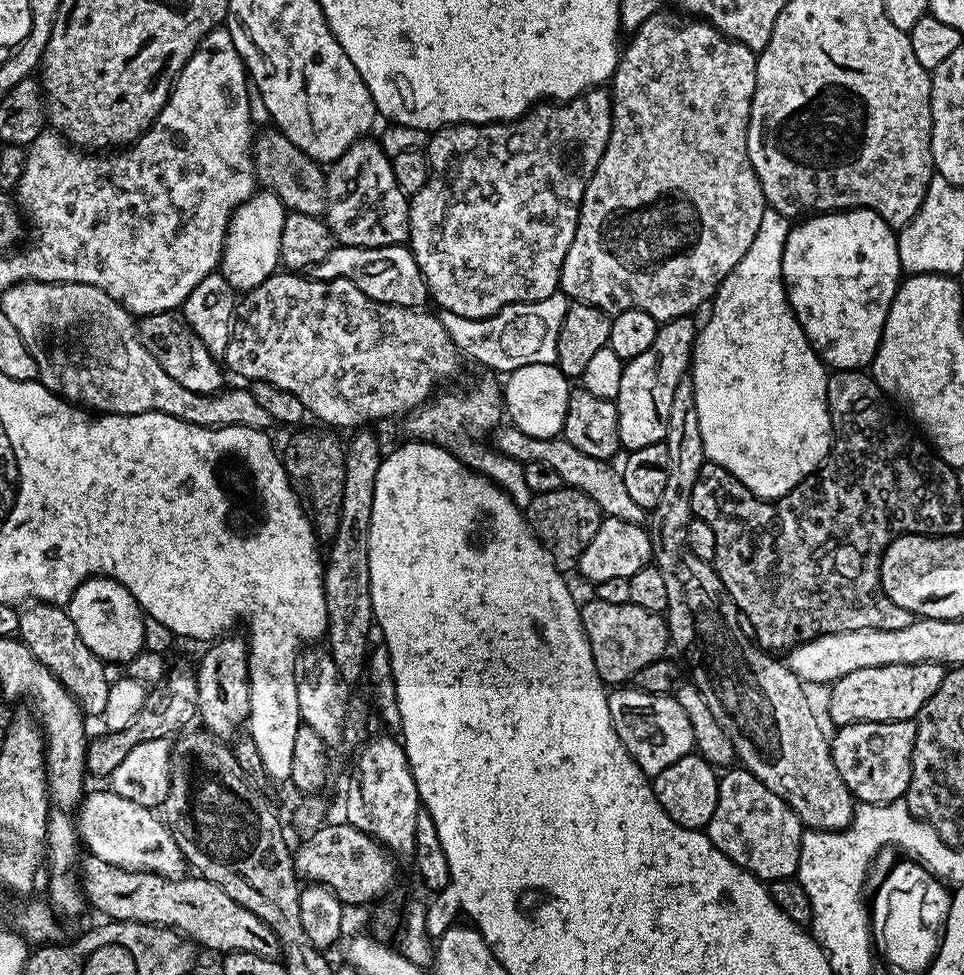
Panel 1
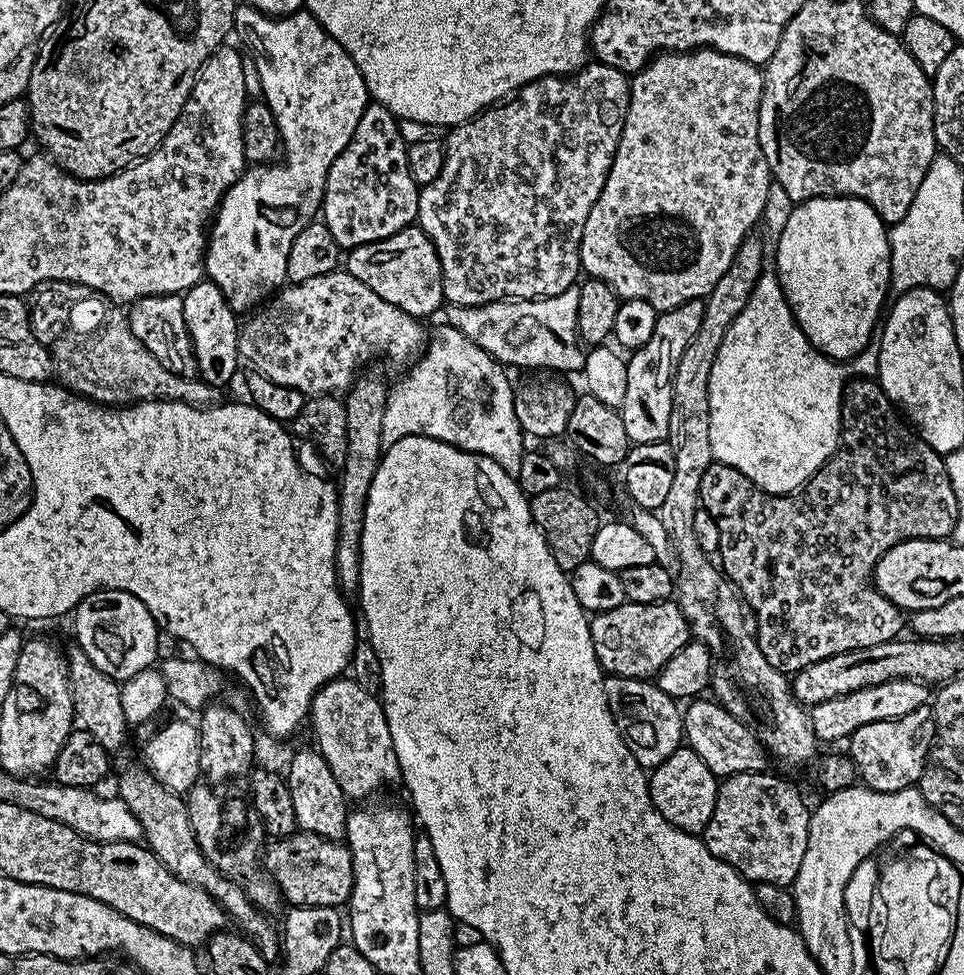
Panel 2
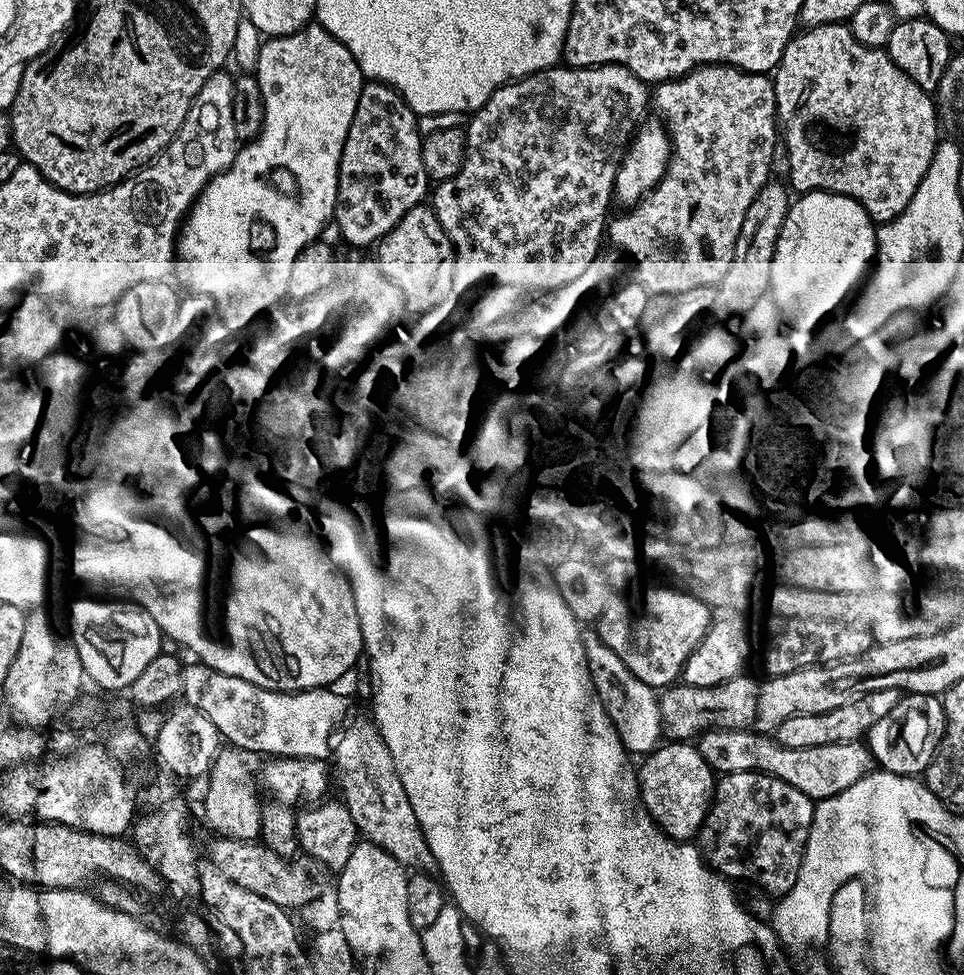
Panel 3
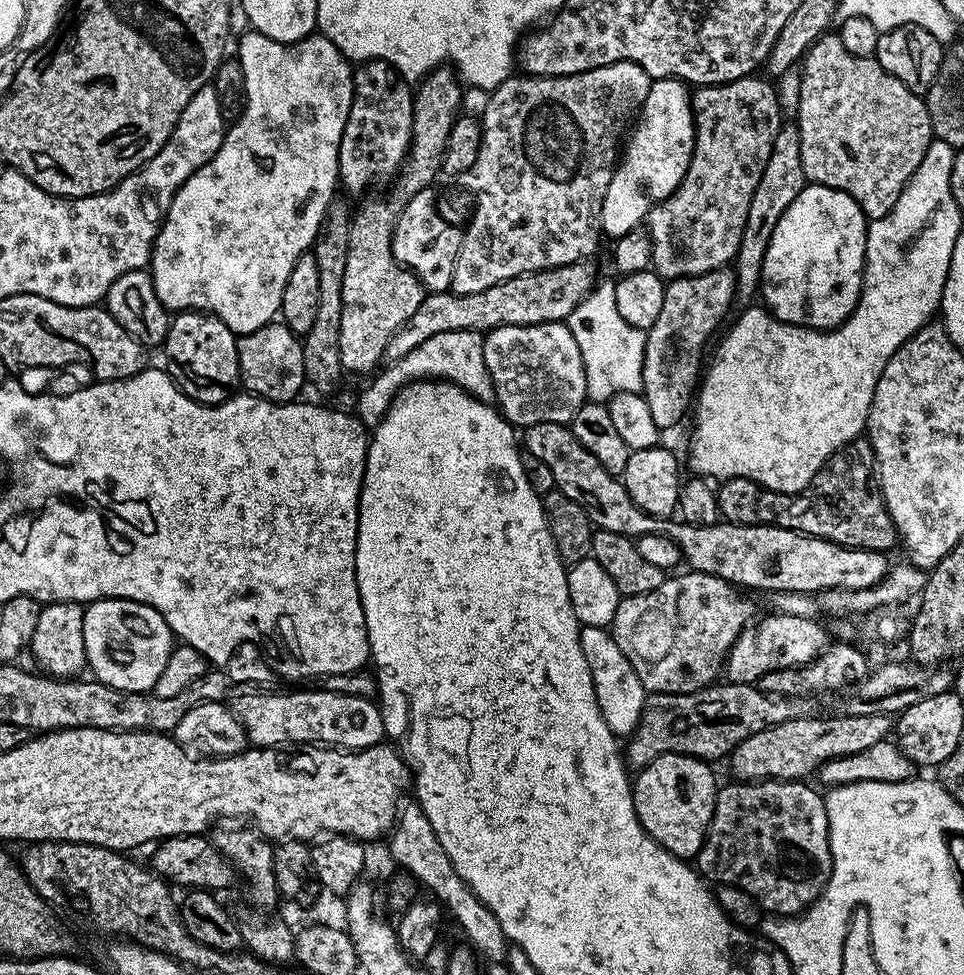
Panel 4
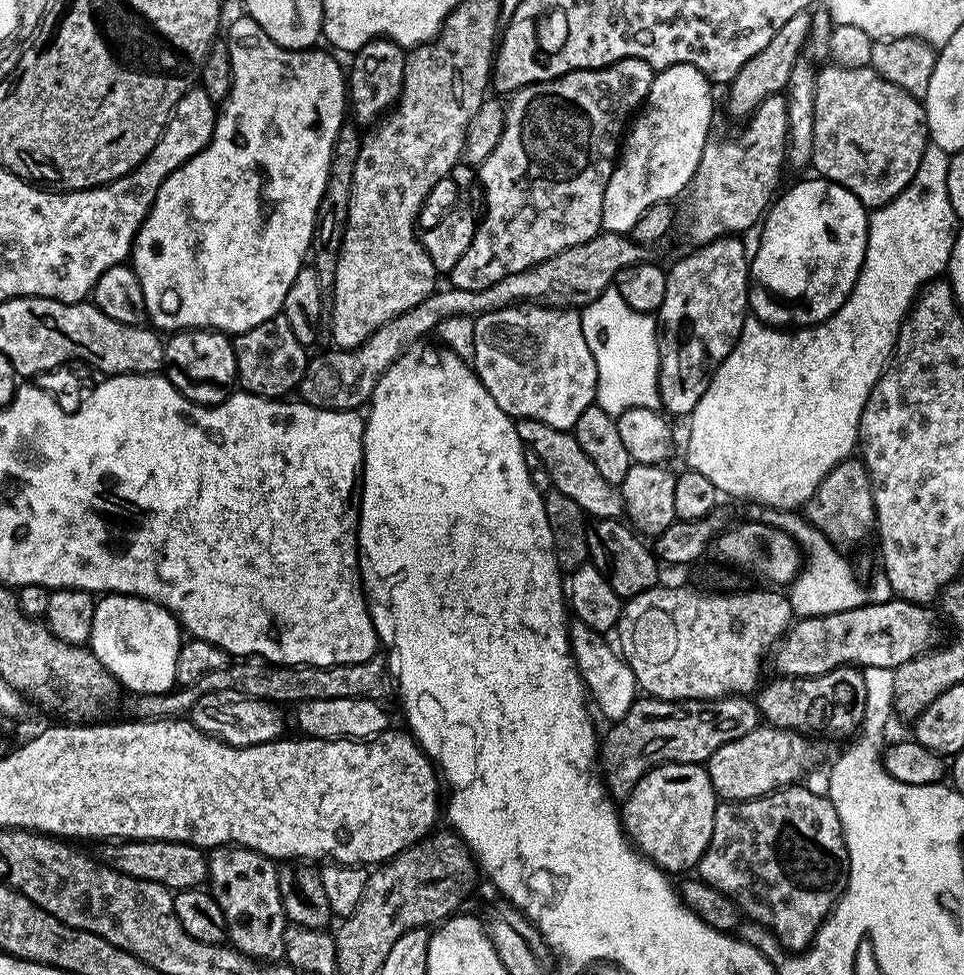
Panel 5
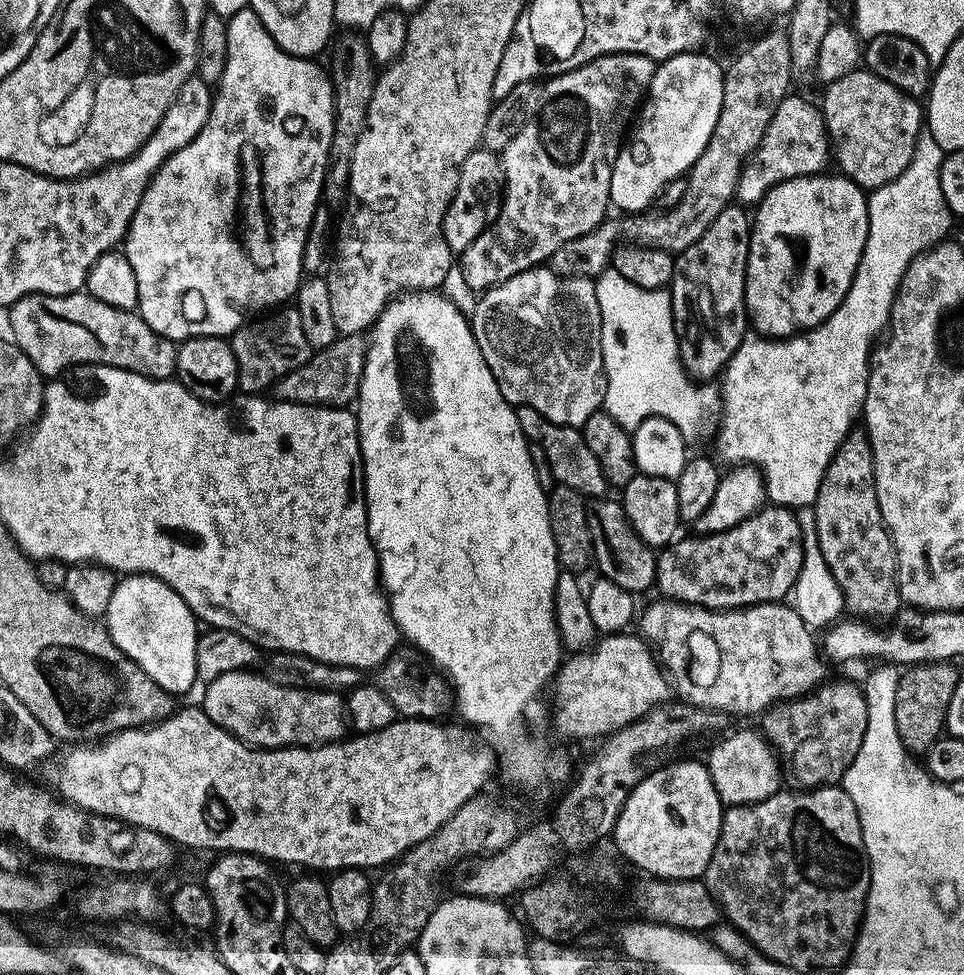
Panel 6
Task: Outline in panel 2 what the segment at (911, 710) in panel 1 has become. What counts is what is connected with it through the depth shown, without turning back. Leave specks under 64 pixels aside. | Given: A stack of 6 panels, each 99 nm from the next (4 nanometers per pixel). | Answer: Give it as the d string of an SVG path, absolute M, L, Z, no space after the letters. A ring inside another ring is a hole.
M887 680L862 690L854 690L845 696L834 698L830 702L811 705L810 719L817 741L847 741L862 726L879 720L897 720L902 714L910 714L910 710L925 707L930 700L929 685L918 680ZM929 692L929 696L928 696Z

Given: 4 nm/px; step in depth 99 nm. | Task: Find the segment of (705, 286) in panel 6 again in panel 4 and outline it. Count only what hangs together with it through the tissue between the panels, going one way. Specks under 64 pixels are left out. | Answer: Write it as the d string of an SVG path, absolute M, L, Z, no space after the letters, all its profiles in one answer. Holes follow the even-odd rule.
M727 267L665 283L662 310L644 337L642 366L642 394L646 398L646 406L650 406L650 415L660 429L674 427L683 418L684 411L687 408L689 411L702 379L700 359L704 356L704 347L716 331L721 331L720 323L729 319L728 311L735 300L736 278Z

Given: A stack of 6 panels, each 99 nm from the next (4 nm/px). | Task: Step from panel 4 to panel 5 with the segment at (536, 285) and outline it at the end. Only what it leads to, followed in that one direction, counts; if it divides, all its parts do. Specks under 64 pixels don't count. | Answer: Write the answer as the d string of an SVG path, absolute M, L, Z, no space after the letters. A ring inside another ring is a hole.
M601 231L600 235L578 246L570 246L546 262L536 264L525 272L502 278L502 282L494 282L494 286L486 286L486 290L441 287L431 292L422 302L418 302L418 306L386 322L360 347L331 350L332 352L324 352L321 356L313 355L300 380L299 399L315 408L329 408L340 412L363 409L372 399L374 386L385 370L399 358L401 352L423 341L427 332L435 333L436 327L444 319L451 316L475 318L484 312L511 308L521 302L540 302L543 301L543 296L548 296L551 292L569 292L572 296L595 298L613 287L616 275L623 268L631 268L633 264L651 263L655 259L654 250L653 247L637 244L631 235Z

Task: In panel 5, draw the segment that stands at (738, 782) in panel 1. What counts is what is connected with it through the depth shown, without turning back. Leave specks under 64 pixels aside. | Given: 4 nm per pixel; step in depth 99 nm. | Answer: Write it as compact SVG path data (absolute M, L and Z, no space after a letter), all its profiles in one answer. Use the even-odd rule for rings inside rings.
M804 786L781 788L772 792L769 796L759 796L753 800L730 800L717 803L716 813L714 814L714 830L710 834L710 842L706 846L698 865L699 879L706 881L710 886L714 886L714 890L722 890L722 894L729 896L751 923L772 929L772 933L780 939L781 944L792 954L803 952L812 943L817 930L824 923L824 919L848 886L848 851L842 834L842 822L838 818L838 810L834 810L834 806L829 802L827 795L820 793L819 796L818 793L811 792L808 788L800 787Z

